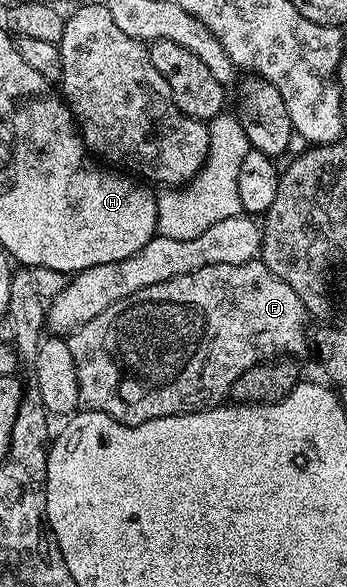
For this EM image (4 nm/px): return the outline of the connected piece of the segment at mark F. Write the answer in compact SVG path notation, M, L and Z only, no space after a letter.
M261 261L239 265L205 265L205 269L197 269L193 273L185 273L169 281L161 281L161 285L149 285L149 289L137 289L137 293L125 297L125 301L117 301L117 305L109 305L105 313L97 313L93 321L85 321L85 325L72 331L67 344L69 353L73 353L73 365L77 369L80 400L90 410L100 411L113 417L118 423L136 427L145 421L153 421L170 415L188 415L205 411L208 407L220 406L230 396L233 381L237 381L241 373L276 357L299 357L299 354L309 347L307 340L309 331L303 328L307 322L309 322L309 316L301 297L297 297L297 293L293 293L293 289L289 289L289 285L285 285L281 277L277 277Z

